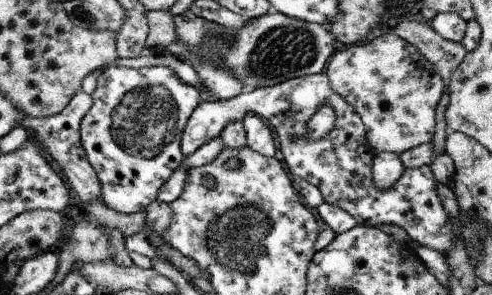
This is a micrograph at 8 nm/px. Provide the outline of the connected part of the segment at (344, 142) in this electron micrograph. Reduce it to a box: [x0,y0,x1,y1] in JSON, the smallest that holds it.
[181,72,453,255]

